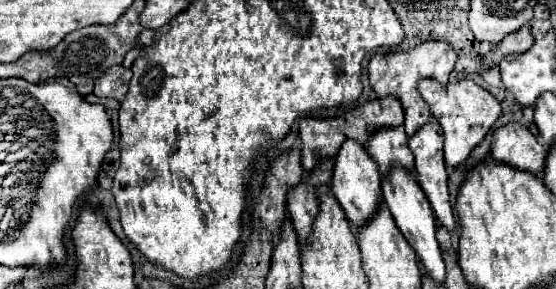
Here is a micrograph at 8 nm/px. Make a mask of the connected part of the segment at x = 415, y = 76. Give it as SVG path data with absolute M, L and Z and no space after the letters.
M424 42L406 52L390 52L390 54L374 54L368 72L370 72L370 86L376 92L376 98L394 96L400 100L404 108L404 128L406 136L414 136L414 132L424 126L430 118L430 110L422 96L418 94L418 82L424 78L434 78L440 84L448 84L448 76L454 70L458 56L446 42Z

